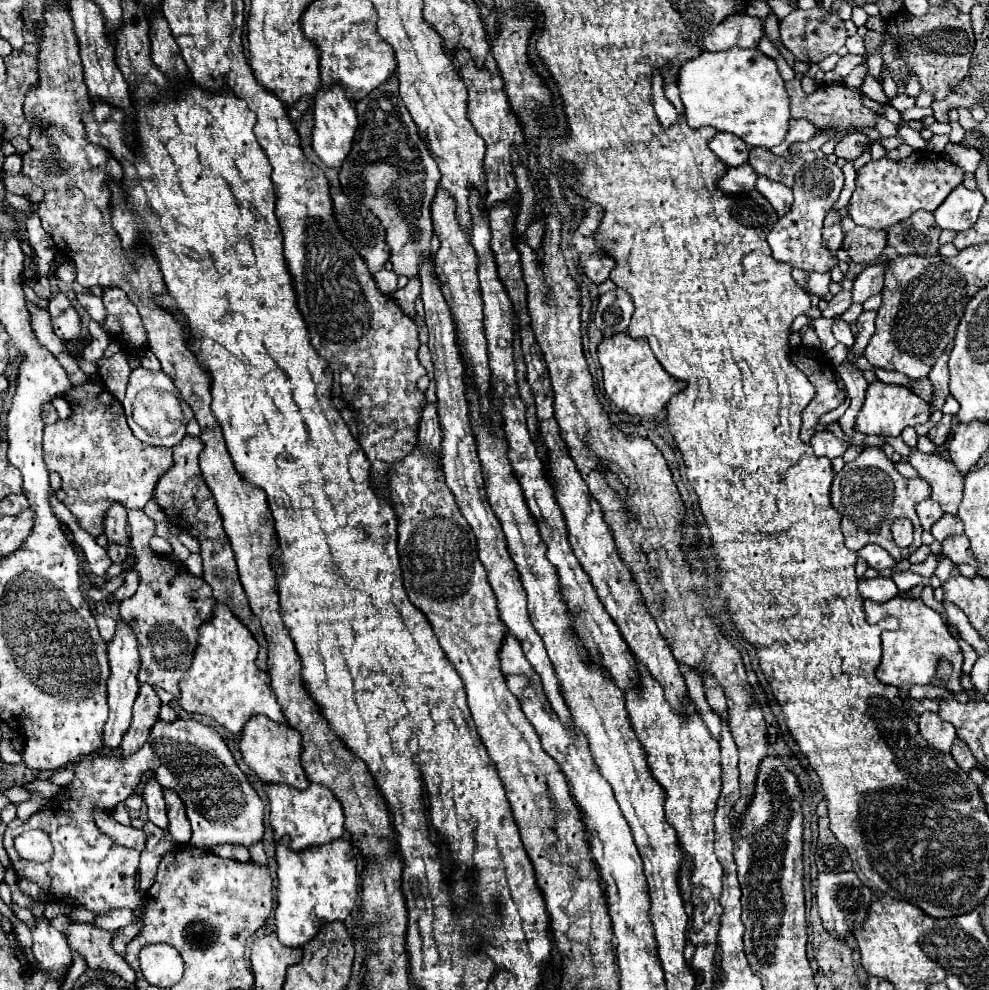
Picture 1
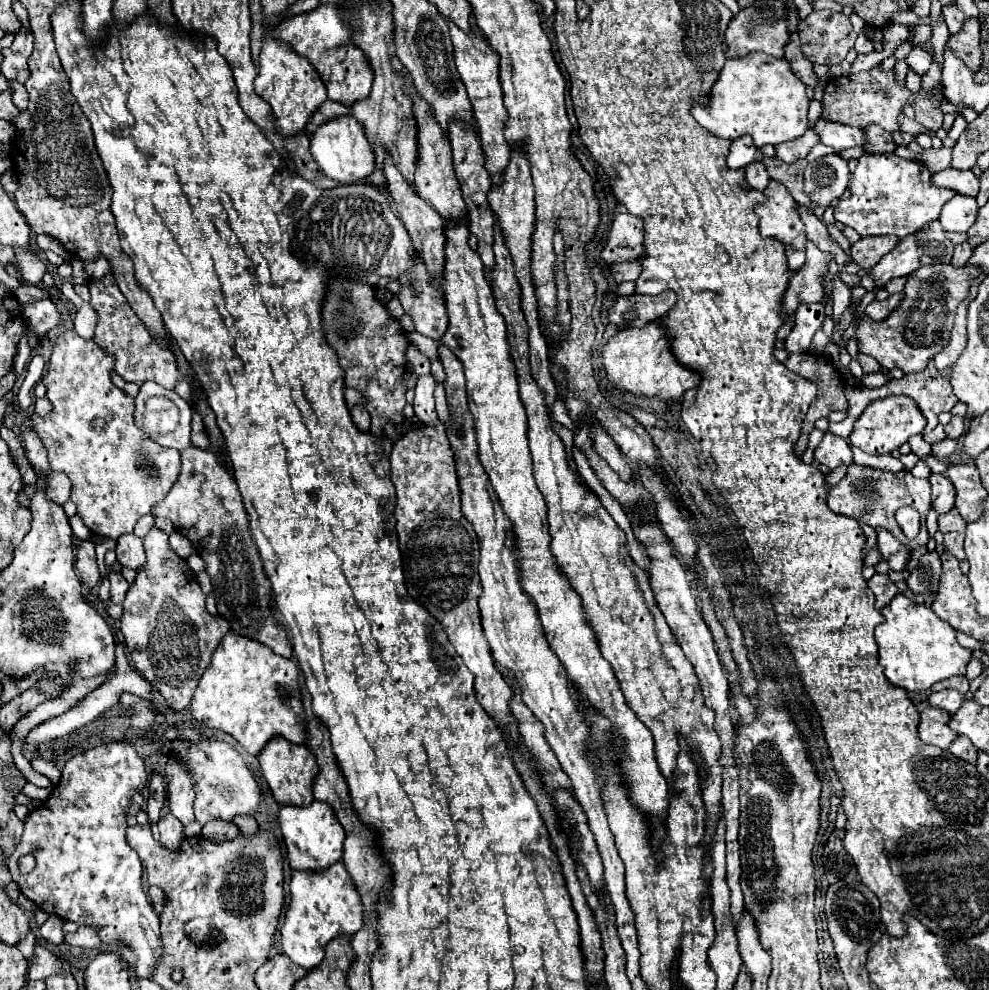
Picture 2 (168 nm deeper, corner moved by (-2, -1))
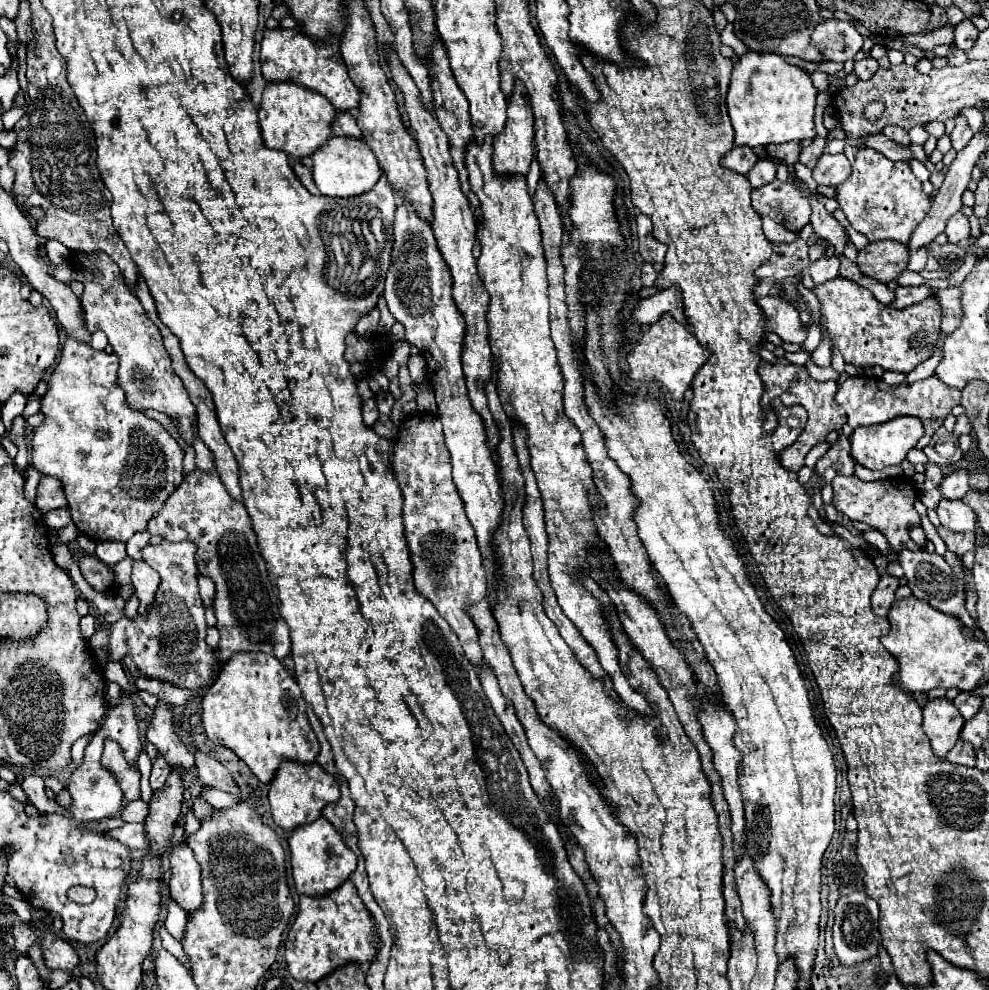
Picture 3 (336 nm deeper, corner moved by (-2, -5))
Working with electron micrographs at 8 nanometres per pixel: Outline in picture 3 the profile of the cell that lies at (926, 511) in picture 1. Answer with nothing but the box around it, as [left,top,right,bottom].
[940,469,970,499]

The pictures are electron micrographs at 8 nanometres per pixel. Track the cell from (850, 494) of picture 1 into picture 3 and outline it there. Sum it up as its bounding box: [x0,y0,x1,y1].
[832,477,925,553]

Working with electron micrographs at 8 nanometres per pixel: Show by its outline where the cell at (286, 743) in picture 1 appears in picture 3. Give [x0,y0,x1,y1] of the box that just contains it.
[268,763,340,831]

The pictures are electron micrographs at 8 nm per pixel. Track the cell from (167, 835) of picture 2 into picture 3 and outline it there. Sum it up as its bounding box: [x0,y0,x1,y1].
[170,845,202,915]

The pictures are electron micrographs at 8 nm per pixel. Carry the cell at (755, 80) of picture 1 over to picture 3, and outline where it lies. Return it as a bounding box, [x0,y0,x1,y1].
[726,53,816,149]

